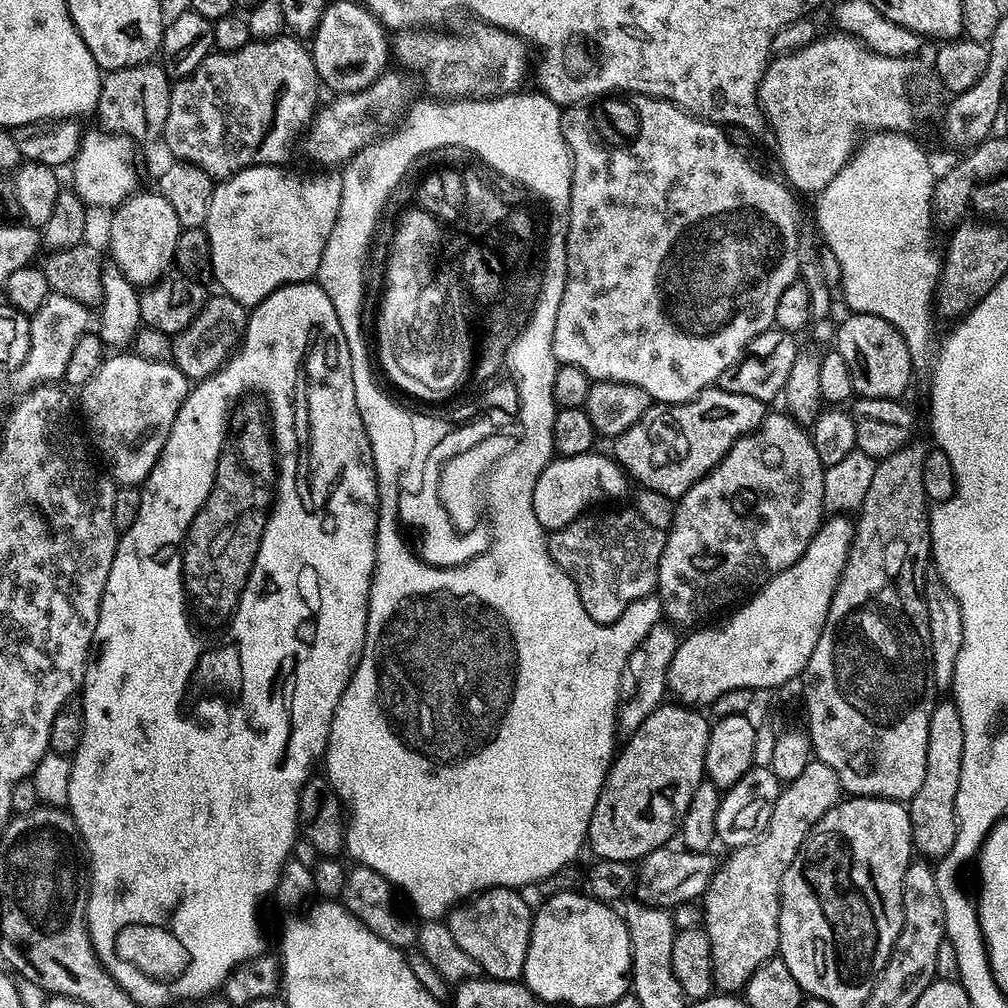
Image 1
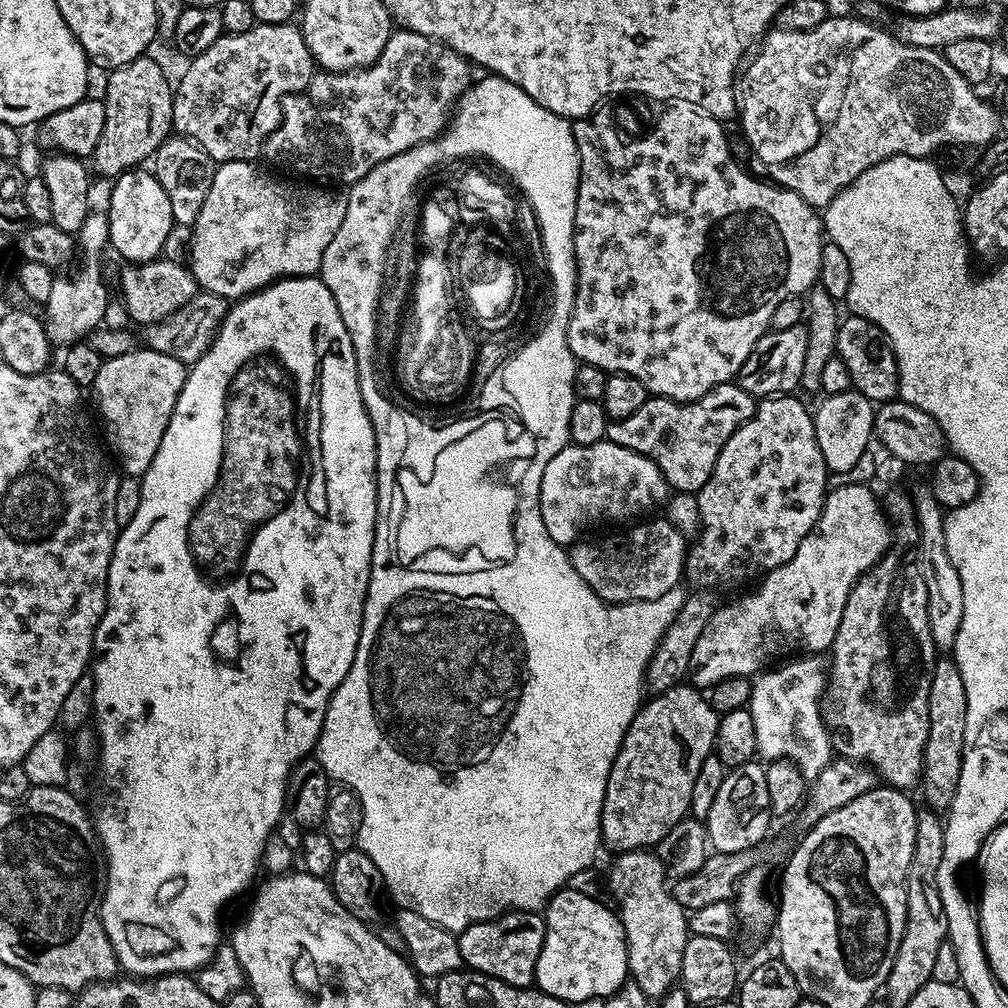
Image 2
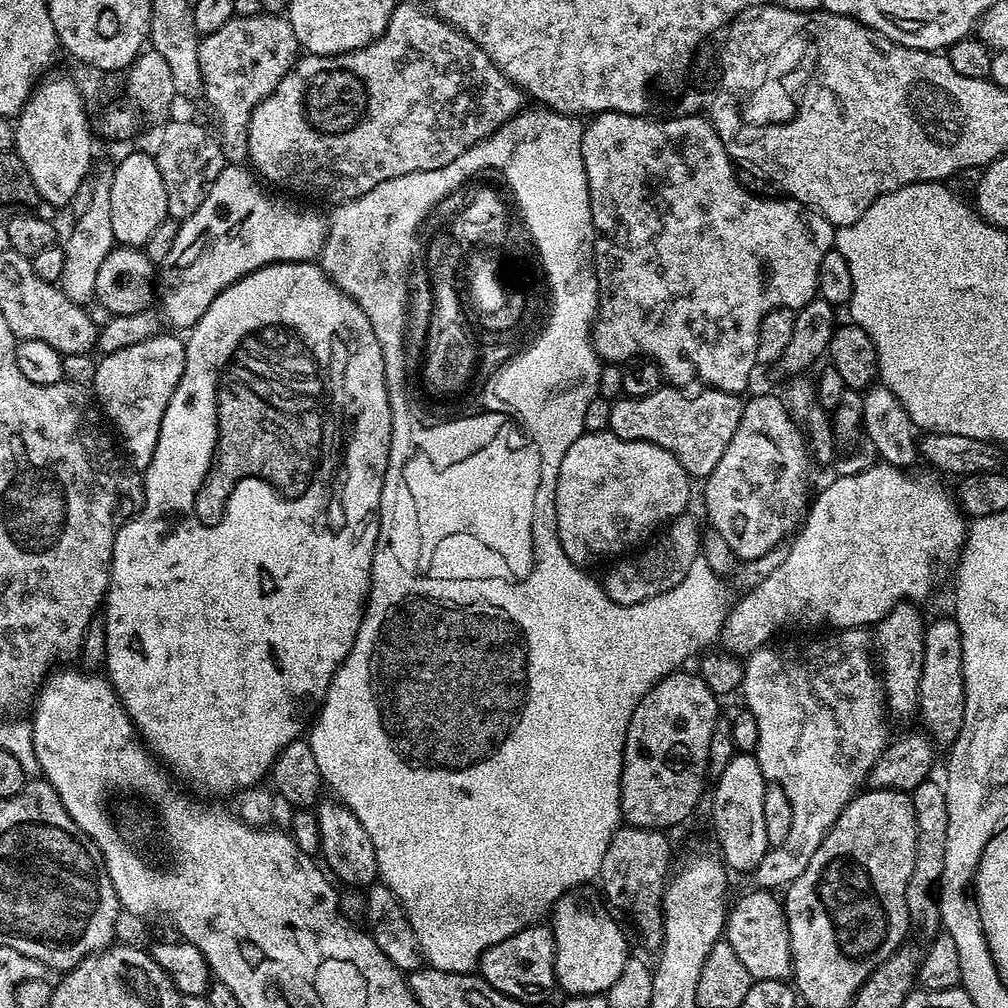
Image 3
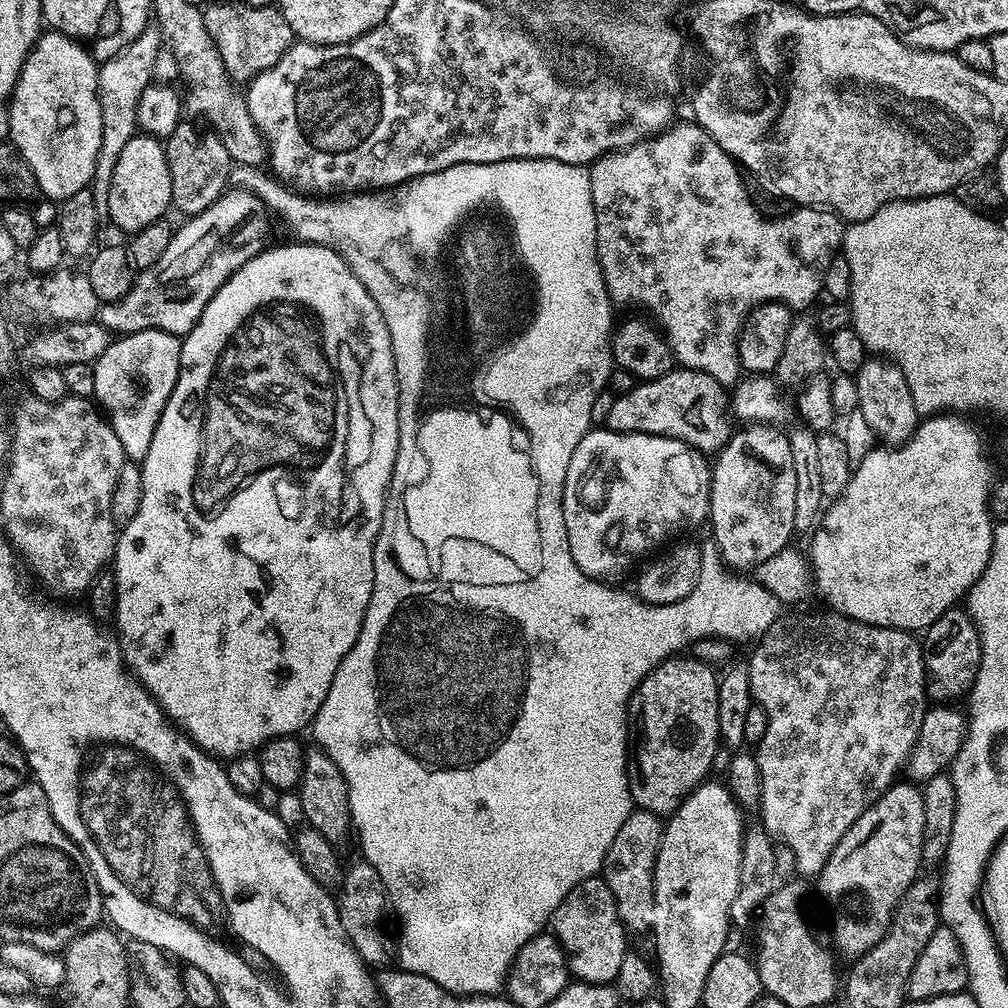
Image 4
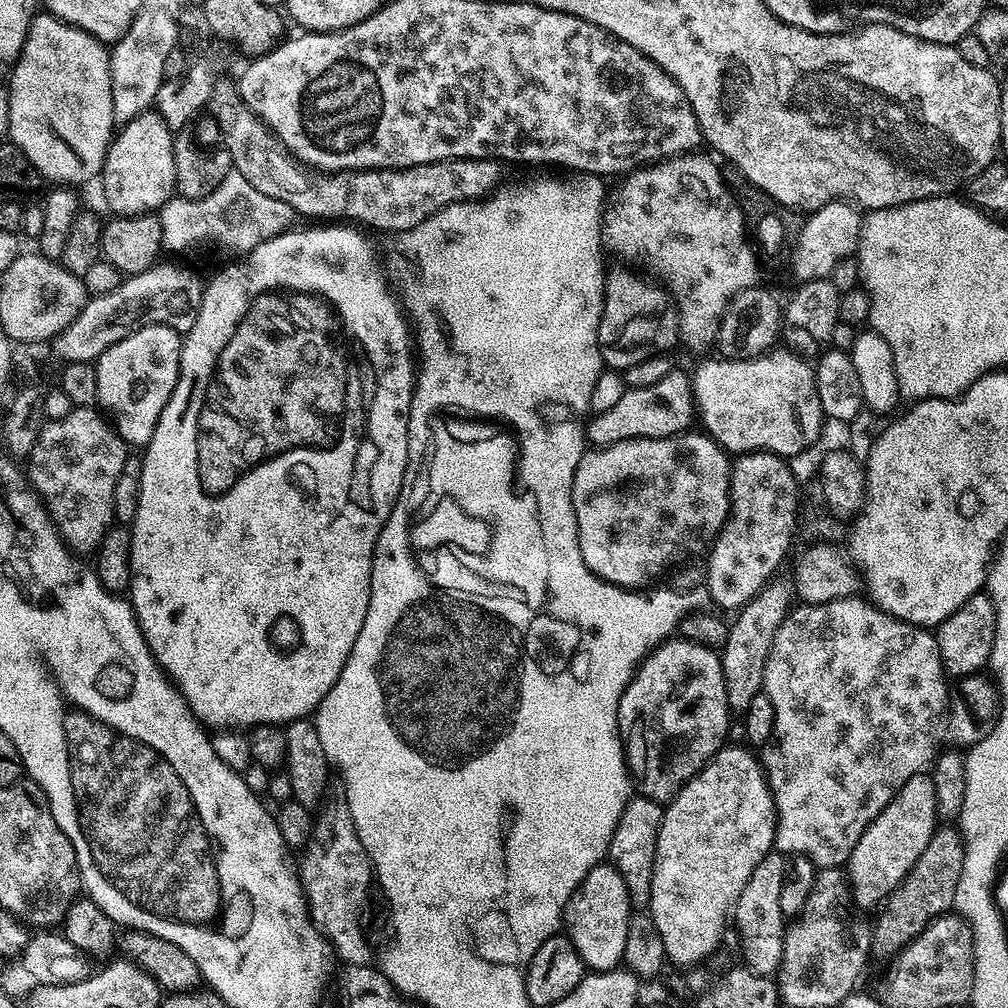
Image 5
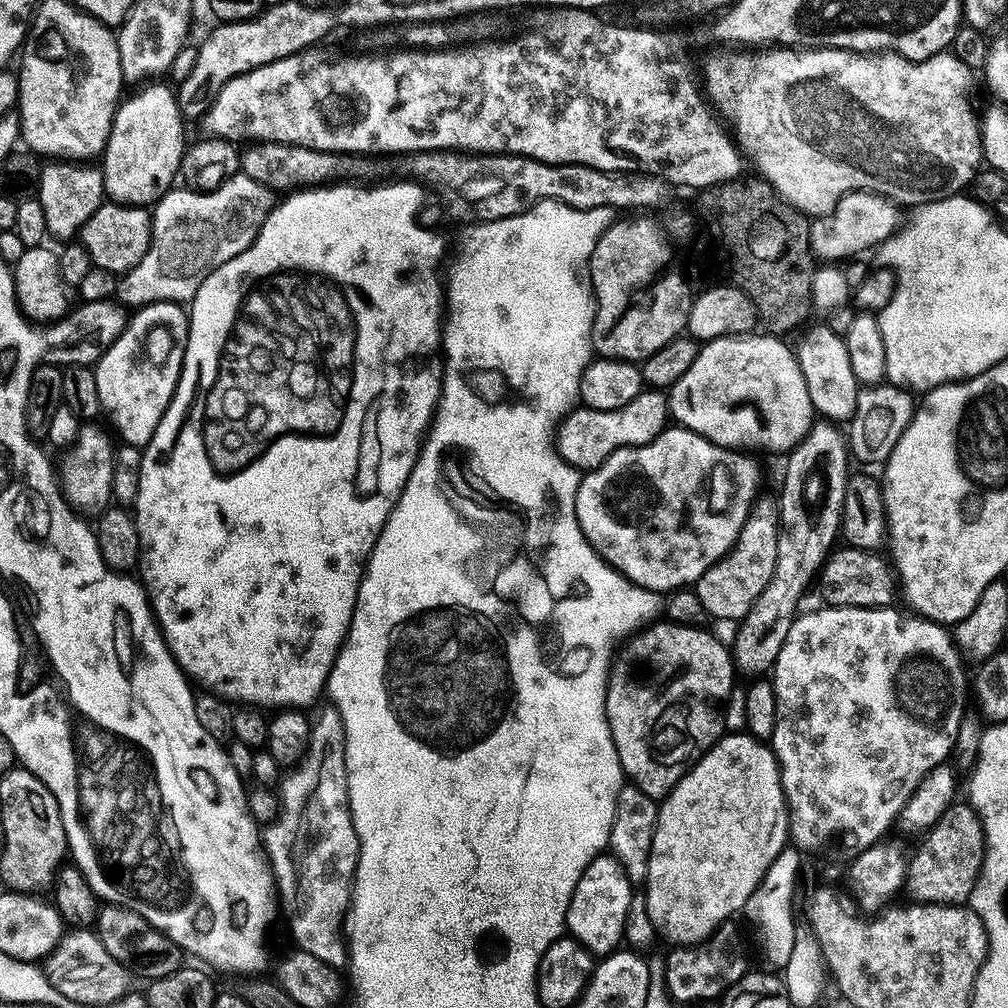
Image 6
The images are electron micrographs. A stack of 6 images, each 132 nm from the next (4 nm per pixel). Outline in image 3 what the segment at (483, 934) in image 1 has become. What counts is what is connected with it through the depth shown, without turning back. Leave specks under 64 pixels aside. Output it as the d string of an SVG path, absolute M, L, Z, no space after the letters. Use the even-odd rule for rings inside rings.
M537 922L532 927L518 930L518 934L510 934L510 938L487 948L480 956L478 972L485 982L494 986L494 990L530 1006L536 1006L546 1003L551 998L552 991L557 991L555 957L551 927L547 923Z

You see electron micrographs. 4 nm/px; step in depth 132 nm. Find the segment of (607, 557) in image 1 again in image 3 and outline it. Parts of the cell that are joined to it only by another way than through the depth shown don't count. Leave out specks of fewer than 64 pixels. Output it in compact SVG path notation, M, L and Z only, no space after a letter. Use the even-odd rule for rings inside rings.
M685 514L677 516L663 532L664 544L656 544L653 548L645 547L645 552L633 560L620 558L613 563L617 564L605 574L604 584L602 583L603 595L607 596L611 603L634 606L638 602L646 602L658 594L670 591L674 586L678 586L678 582L682 582L682 578L686 578L690 562L694 562L694 558L700 555L702 524L691 514Z

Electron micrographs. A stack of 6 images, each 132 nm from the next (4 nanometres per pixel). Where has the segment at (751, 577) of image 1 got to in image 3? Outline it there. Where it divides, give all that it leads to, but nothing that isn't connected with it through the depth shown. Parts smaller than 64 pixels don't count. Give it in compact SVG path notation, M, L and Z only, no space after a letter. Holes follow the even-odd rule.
M779 395L756 396L752 401L749 399L742 410L738 430L734 430L734 438L730 438L726 454L722 454L722 462L718 462L718 466L714 466L712 473L706 477L705 484L708 485L704 488L704 504L712 519L709 520L711 527L719 528L726 542L730 542L730 550L734 550L741 561L753 560L774 550L777 544L785 543L784 535L797 527L806 512L804 495L808 492L808 464L810 460L806 455L805 433L786 410Z

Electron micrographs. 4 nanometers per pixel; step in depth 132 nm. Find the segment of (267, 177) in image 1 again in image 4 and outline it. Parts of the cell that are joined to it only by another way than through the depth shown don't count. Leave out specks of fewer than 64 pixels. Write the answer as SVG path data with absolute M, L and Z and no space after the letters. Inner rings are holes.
M228 190L219 196L202 214L189 216L184 225L177 227L172 233L170 246L166 246L166 254L154 262L154 266L143 269L133 279L132 289L122 299L104 302L98 313L99 323L114 334L141 332L147 328L157 328L172 336L185 337L200 320L200 315L214 298L214 294L226 281L246 262L256 259L265 251L268 240L269 209L250 190Z

